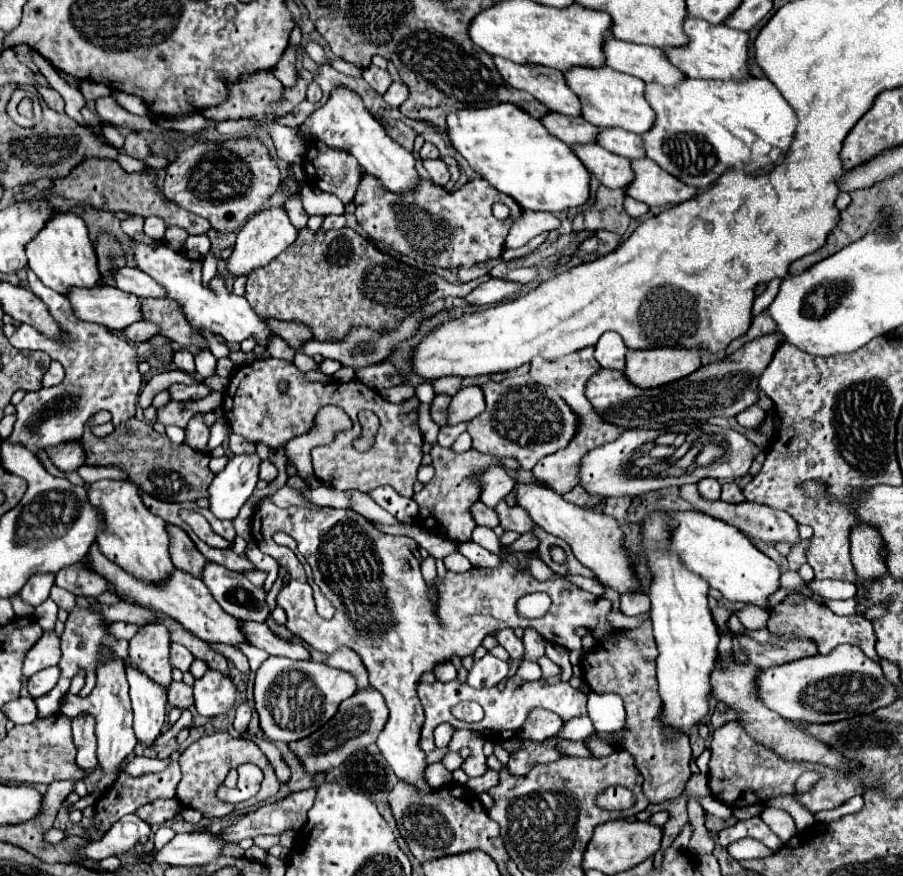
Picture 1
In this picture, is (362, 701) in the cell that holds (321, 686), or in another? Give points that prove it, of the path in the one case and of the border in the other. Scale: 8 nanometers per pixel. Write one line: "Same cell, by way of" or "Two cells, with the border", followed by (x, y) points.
Two cells, with the border (289, 743), (306, 738), (319, 730), (320, 727), (323, 727), (336, 714), (341, 702), (349, 698), (349, 696), (356, 694), (358, 689)

